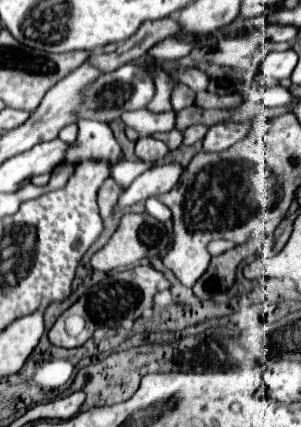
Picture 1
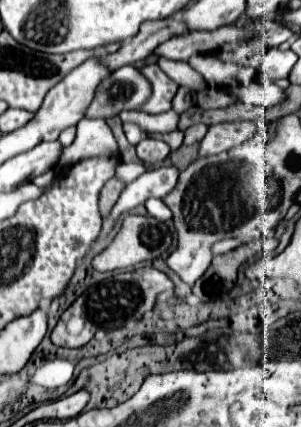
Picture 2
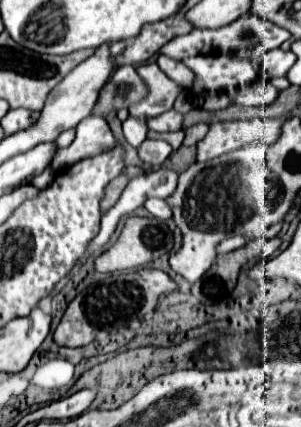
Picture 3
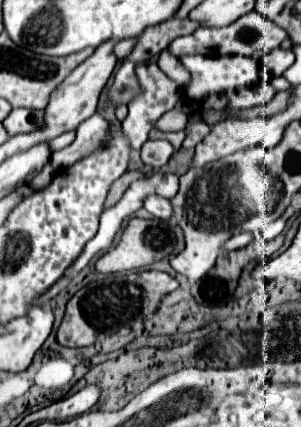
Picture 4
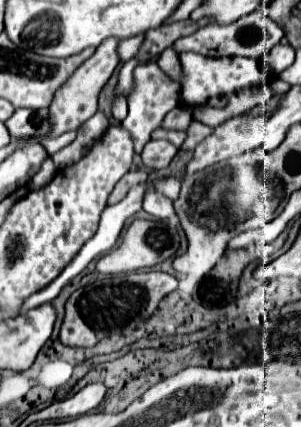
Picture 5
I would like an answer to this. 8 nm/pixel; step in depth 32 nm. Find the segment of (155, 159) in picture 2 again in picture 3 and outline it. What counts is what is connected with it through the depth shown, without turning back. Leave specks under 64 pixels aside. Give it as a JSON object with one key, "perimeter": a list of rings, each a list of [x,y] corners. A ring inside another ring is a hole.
{"perimeter":[[[144,140],[144,144],[140,144],[138,156],[146,166],[160,168],[166,162],[166,158],[170,156],[170,152],[172,152],[172,148],[164,140]]]}

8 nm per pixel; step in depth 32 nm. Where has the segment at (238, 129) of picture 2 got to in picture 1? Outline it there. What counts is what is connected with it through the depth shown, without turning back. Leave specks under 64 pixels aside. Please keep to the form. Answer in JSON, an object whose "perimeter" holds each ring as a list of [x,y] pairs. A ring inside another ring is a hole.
{"perimeter":[[[220,122],[214,124],[206,138],[204,138],[204,150],[208,152],[220,152],[230,148],[232,144],[236,144],[238,140],[242,140],[248,134],[248,124],[242,122]]]}

